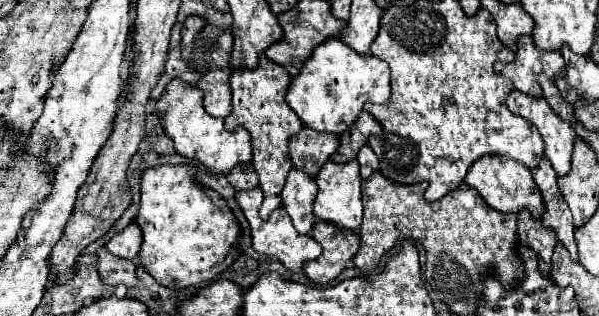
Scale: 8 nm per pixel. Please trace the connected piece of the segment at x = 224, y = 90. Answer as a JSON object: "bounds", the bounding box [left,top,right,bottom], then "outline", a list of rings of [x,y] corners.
{"bounds":[198,67,232,117],"outline":[[[210,67],[200,79],[198,87],[204,91],[204,109],[216,117],[224,117],[232,111],[230,105],[230,67]]]}

